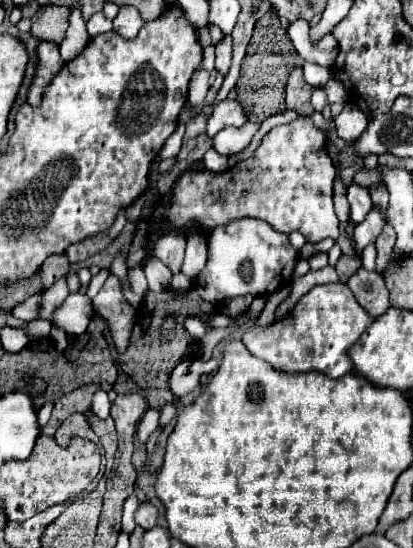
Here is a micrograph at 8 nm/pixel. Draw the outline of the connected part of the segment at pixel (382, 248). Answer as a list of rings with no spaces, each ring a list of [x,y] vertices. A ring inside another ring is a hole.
[[[386,223],[384,229],[382,229],[382,233],[376,239],[376,251],[378,251],[376,271],[378,273],[380,273],[380,267],[384,267],[384,263],[388,261],[388,255],[392,253],[392,247],[394,247],[394,241],[396,241],[396,231],[392,229],[390,223]]]

